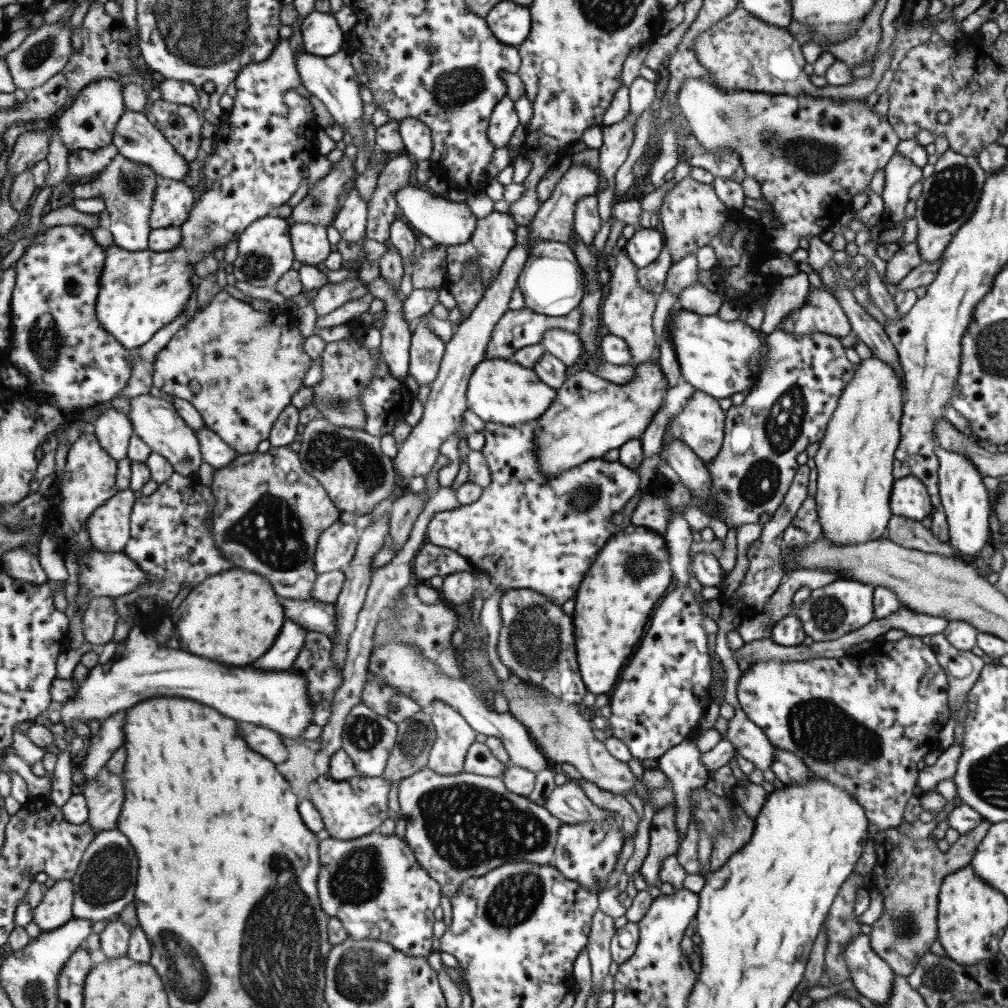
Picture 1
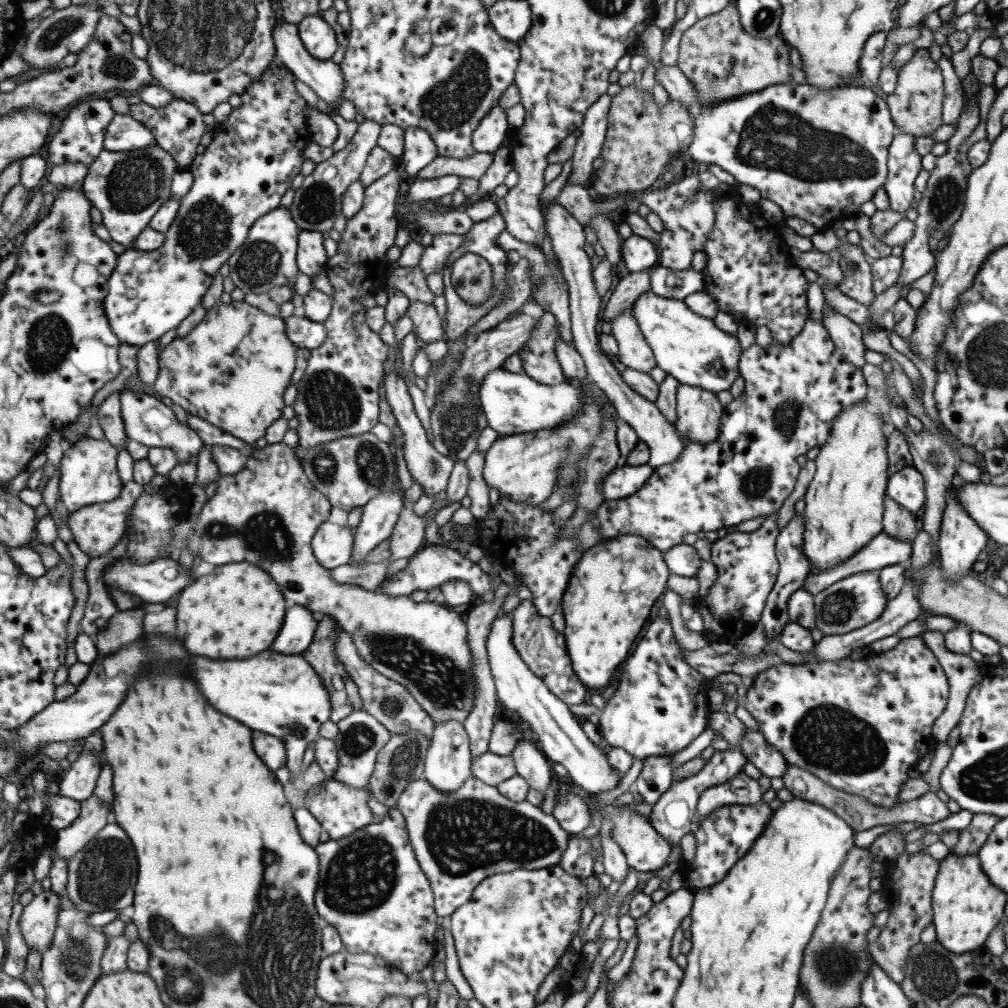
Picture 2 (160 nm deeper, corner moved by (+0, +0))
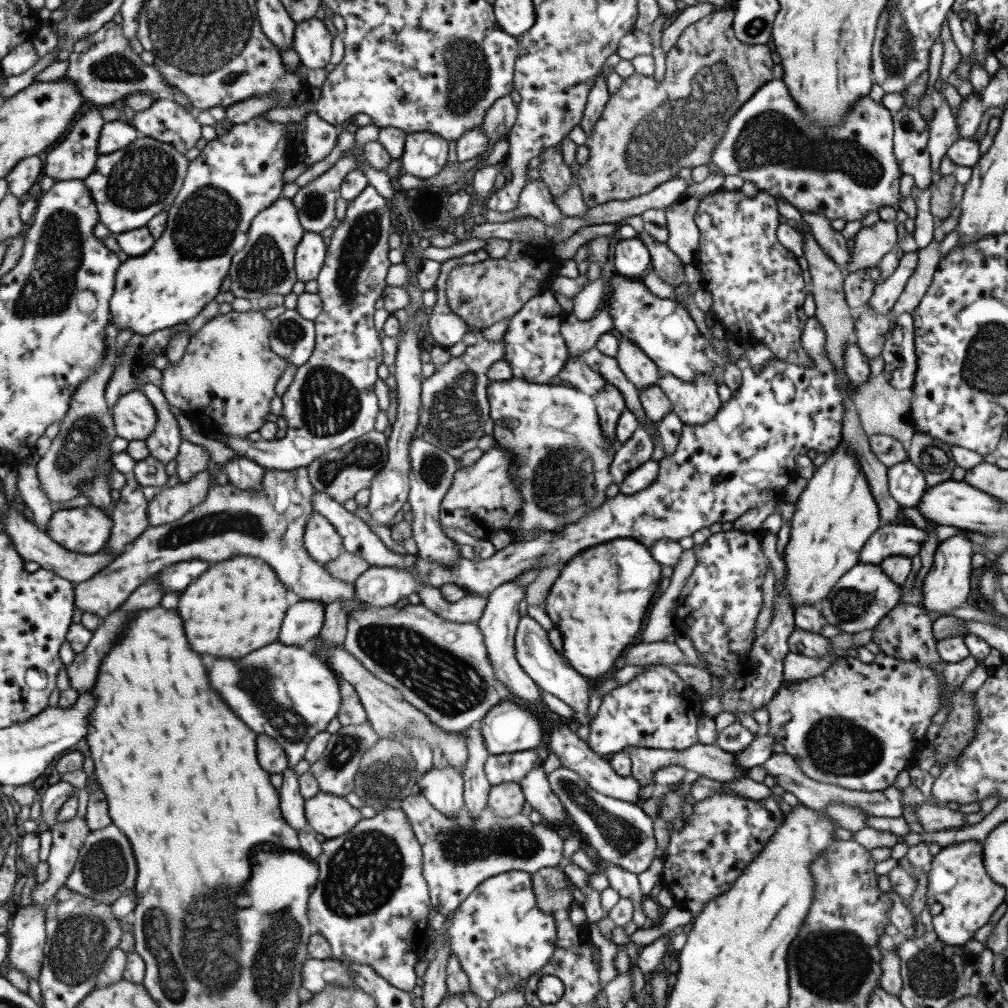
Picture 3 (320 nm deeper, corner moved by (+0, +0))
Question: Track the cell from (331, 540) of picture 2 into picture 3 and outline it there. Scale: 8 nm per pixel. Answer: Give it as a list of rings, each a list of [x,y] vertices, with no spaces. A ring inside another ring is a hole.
[[[317,512],[308,520],[304,545],[312,558],[323,564],[346,552],[343,537],[337,527]]]

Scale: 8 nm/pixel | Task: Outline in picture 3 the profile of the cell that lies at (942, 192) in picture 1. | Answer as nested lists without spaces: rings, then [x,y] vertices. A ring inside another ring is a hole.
[[[916,251],[903,253],[901,258],[898,259],[898,265],[893,273],[885,280],[877,283],[877,286],[873,288],[873,294],[871,294],[871,298],[867,300],[865,306],[874,310],[876,313],[888,314],[895,300],[901,294],[907,278],[911,276],[916,262]]]

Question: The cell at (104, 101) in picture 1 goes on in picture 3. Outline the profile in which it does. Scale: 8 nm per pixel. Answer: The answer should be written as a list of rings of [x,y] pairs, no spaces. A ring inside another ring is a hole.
[[[92,106],[87,110],[85,116],[82,116],[81,120],[78,120],[77,124],[70,129],[69,136],[64,137],[61,144],[55,145],[48,152],[44,168],[45,175],[59,181],[87,179],[95,171],[100,158],[98,144],[105,123],[100,106]]]

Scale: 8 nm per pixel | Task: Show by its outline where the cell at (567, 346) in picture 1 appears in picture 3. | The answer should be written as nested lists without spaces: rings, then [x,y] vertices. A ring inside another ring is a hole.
[[[567,357],[563,368],[559,371],[557,381],[591,397],[606,383],[604,378],[601,378],[597,372],[593,372],[581,359],[570,357]]]

